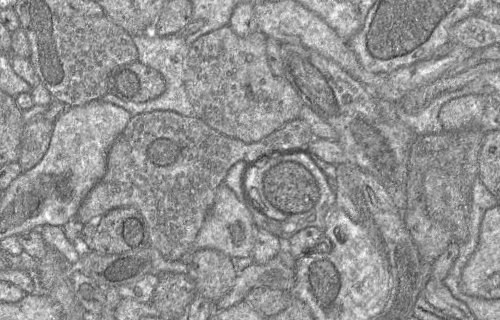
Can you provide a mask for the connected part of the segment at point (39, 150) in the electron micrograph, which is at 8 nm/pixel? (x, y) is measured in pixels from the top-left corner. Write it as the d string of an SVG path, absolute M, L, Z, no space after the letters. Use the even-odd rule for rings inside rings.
M37 115L25 125L18 159L22 173L42 160L49 148L53 128L54 123L45 119L43 115Z

